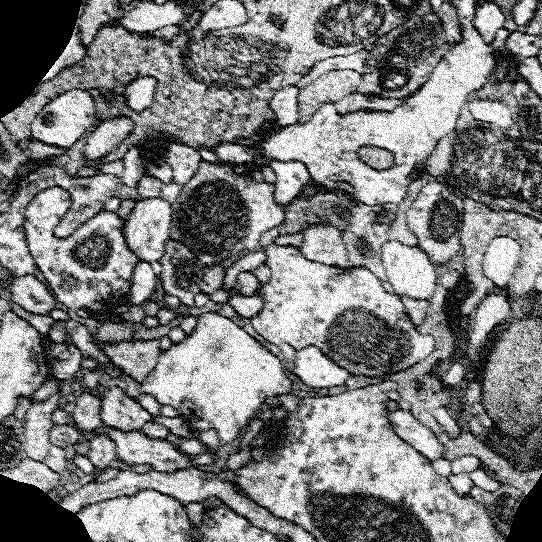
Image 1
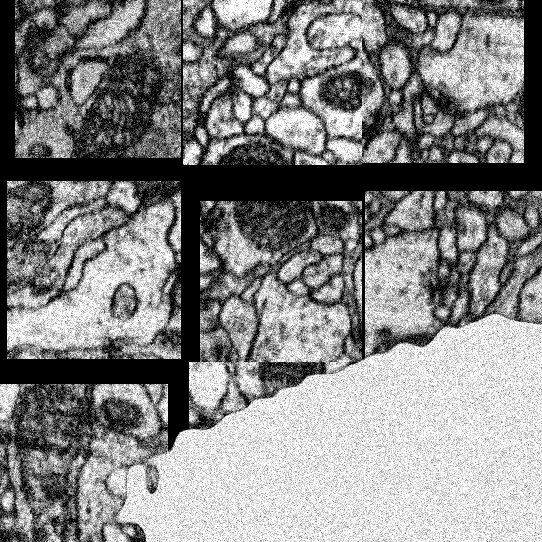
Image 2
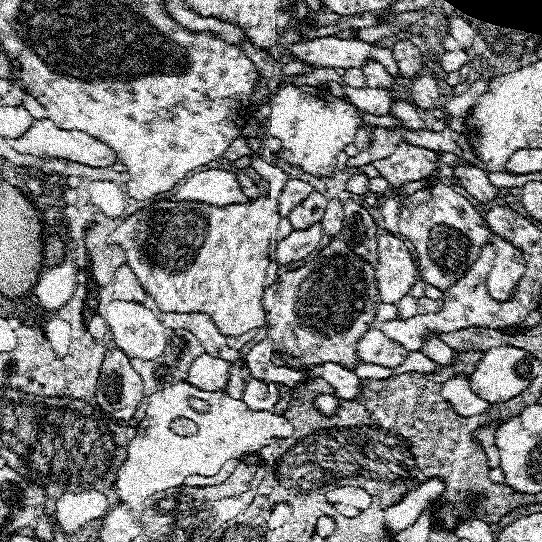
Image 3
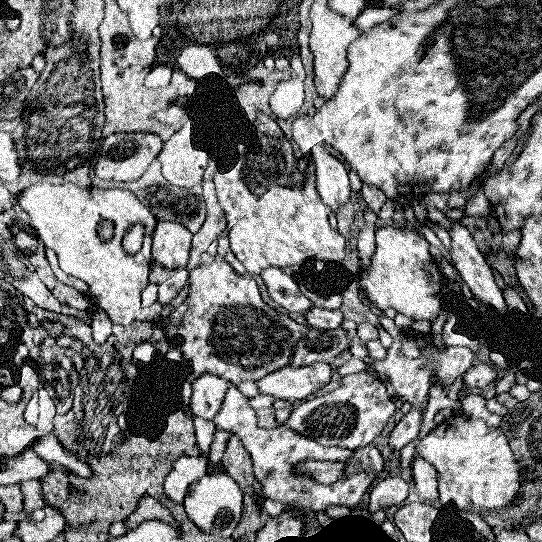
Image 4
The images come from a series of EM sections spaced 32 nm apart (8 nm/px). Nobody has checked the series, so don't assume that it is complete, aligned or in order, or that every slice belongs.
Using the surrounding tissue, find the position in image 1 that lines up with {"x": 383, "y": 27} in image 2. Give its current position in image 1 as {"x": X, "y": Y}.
{"x": 9, "y": 269}

